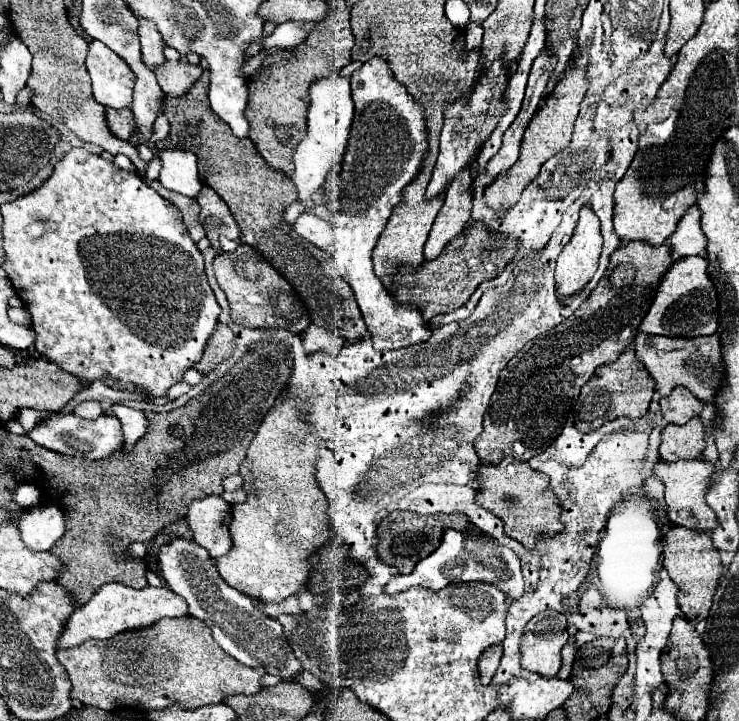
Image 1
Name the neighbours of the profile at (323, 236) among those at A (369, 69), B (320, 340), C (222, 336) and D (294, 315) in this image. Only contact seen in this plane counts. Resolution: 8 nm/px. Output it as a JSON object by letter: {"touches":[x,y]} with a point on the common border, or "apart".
{"A":{"touches":[318,216]},"B":"apart","C":"apart","D":"apart"}

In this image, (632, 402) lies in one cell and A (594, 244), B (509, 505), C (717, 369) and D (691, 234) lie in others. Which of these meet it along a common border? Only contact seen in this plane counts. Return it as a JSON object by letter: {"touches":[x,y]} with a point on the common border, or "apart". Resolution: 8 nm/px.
{"A":"apart","B":"apart","C":{"touches":[644,365]},"D":"apart"}

